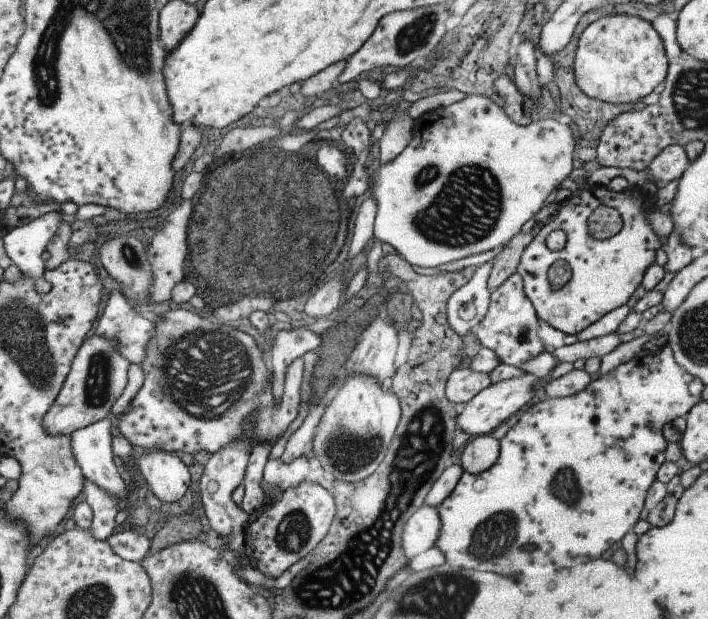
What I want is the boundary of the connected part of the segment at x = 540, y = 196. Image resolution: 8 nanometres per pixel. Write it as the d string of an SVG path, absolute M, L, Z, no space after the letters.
M471 95L461 100L459 103L433 110L432 112L423 114L414 125L412 130L413 137L410 139L408 146L400 152L400 154L390 162L382 165L374 172L371 172L371 188L372 194L377 202L377 213L373 224L373 236L377 240L387 242L393 246L398 255L409 262L411 266L421 266L423 269L431 269L432 267L442 266L447 262L454 262L472 254L480 254L480 252L488 252L498 246L504 246L512 237L515 237L522 226L536 215L536 213L544 206L546 198L552 190L558 189L558 186L568 178L568 175L574 168L574 136L567 121L558 116L556 120L546 119L530 123L526 126L517 125L504 112L504 109L498 104L494 104L488 97L481 95Z

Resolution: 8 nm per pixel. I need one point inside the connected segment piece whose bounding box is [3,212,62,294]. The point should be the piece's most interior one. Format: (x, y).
(24, 246)

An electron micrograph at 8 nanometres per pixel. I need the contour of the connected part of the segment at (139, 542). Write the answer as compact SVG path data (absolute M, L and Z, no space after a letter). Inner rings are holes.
M139 530L118 532L110 535L106 541L120 558L127 561L140 563L146 555L150 554L150 535L139 534Z

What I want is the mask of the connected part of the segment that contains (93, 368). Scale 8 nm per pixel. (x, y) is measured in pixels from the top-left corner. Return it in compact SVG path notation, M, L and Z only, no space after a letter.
M92 335L85 338L80 345L71 364L70 372L64 381L63 387L57 394L50 410L44 415L43 427L51 435L71 435L75 430L83 429L92 423L97 423L108 417L118 398L127 385L128 369L132 363L121 353L120 343L116 339L107 339L104 336Z

